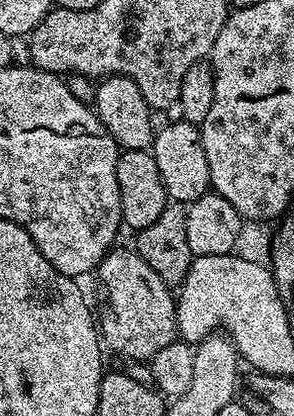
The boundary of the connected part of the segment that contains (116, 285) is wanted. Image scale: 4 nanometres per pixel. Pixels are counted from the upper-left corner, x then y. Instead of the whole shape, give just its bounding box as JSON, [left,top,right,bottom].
[98,249,178,361]

